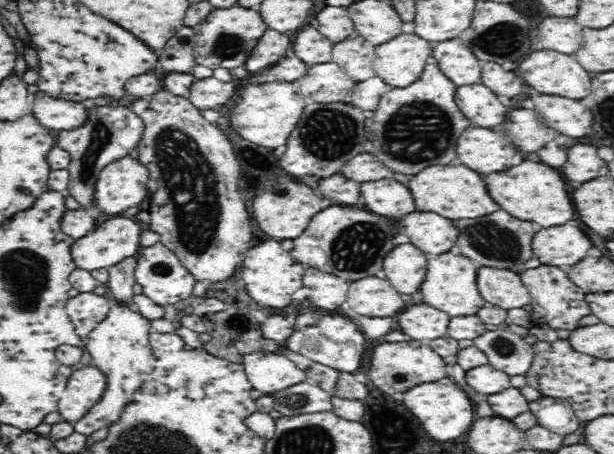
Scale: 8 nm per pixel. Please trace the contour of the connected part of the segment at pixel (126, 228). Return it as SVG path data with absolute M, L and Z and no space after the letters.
M115 216L92 229L86 236L75 239L70 246L70 255L76 267L91 271L98 268L109 269L125 258L134 257L138 250L138 236L143 229L134 218Z

